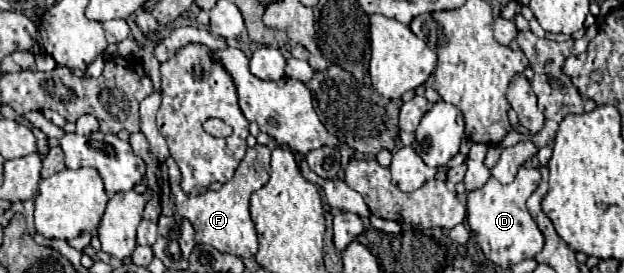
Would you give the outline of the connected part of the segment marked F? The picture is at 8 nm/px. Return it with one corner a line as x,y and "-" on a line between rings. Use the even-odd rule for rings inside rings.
256,145
256,147
248,147
246,151
246,157
242,159
240,167
236,169
234,177
230,181
226,181
222,185
220,191
206,191
202,195
188,195
182,191
180,187
180,181
182,181
182,175
180,175
180,169
172,157
168,157
166,161
161,163
163,184
161,187
160,199
162,199
162,189
164,189
164,183
168,181
168,187
170,187
170,199
174,203
174,215
175,213
183,218
188,219
194,229
196,229
196,243
198,245
212,245
216,247
218,251
222,253
230,253
230,255
236,255
236,257
254,257
258,253
258,241
256,241
256,229
254,229
254,223
250,219
250,213
248,213
248,199
254,191
258,191
270,177
270,149
266,145

